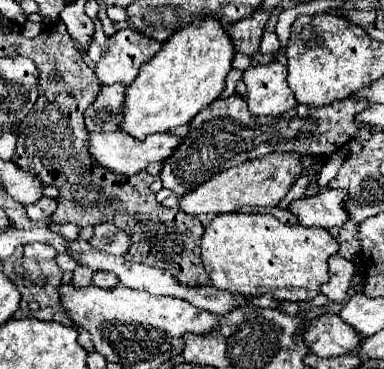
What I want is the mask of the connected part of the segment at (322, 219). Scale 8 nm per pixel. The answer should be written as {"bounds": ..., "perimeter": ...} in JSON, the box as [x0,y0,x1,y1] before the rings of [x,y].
{"bounds":[289,189,349,229],"perimeter":[[[323,189],[321,193],[309,197],[309,199],[297,199],[291,201],[289,211],[297,217],[299,225],[315,225],[323,229],[335,229],[343,225],[349,217],[343,207],[345,193],[339,189]]]}

